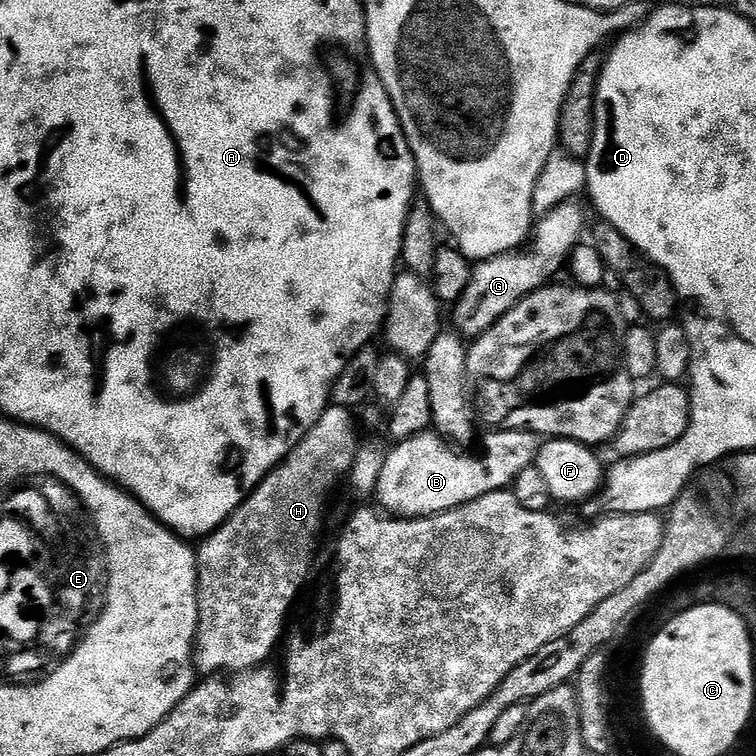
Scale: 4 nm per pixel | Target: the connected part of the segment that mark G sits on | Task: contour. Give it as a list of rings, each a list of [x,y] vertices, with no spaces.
[[[567,200],[547,216],[539,217],[535,221],[527,250],[507,252],[479,261],[473,267],[472,281],[470,286],[466,286],[466,294],[462,294],[462,298],[451,309],[451,327],[465,338],[475,338],[490,330],[490,326],[494,326],[494,322],[514,310],[518,302],[525,300],[532,292],[551,285],[559,277],[556,275],[559,274],[560,267],[569,263],[572,252],[581,243],[580,235],[583,232],[585,235],[584,208],[576,200]]]

